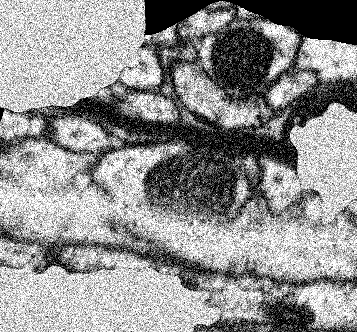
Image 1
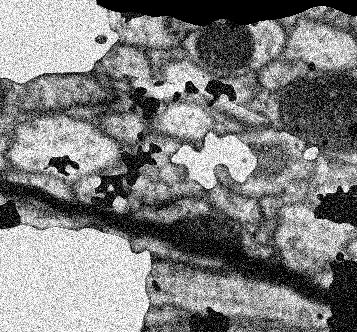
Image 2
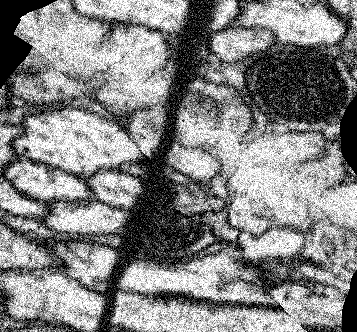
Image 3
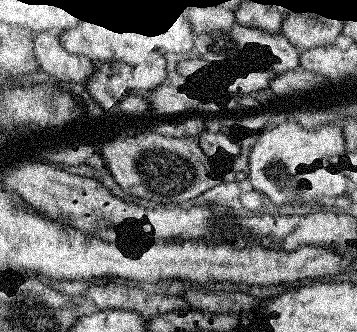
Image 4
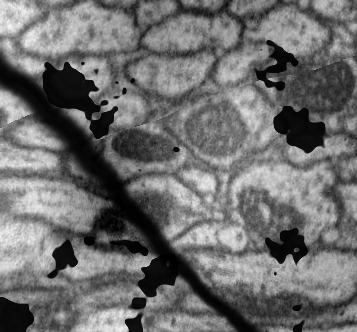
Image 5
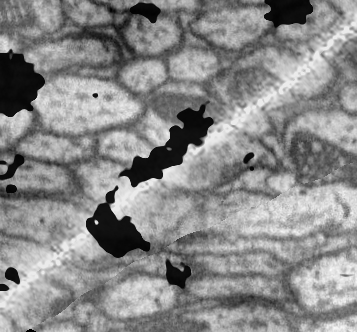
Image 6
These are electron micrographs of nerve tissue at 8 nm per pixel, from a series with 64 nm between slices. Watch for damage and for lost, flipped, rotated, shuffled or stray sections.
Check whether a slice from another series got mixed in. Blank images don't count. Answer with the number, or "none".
none

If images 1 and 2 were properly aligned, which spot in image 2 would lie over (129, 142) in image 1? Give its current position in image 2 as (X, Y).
(139, 199)

